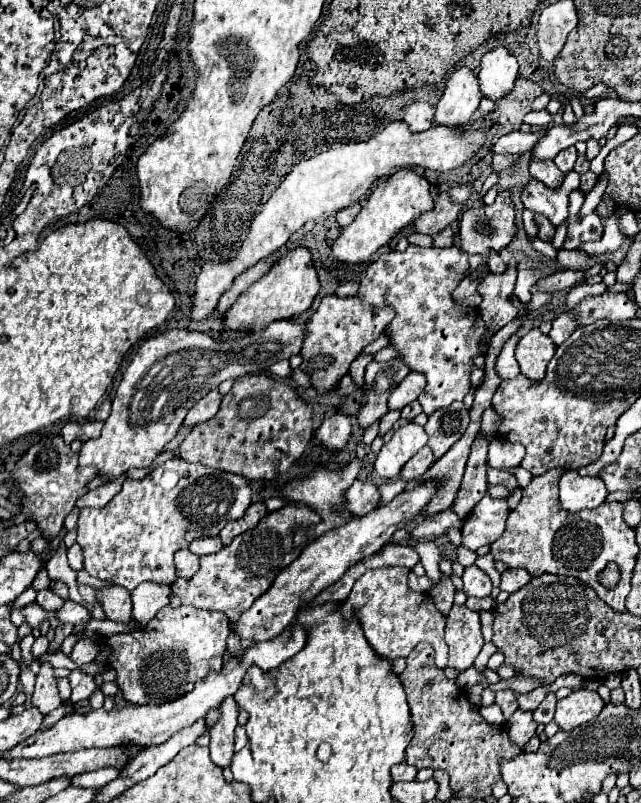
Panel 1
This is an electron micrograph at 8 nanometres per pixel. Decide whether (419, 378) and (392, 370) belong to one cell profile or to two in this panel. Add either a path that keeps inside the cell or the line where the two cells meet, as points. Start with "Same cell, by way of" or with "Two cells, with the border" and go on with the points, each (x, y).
Two cells, with the border (390, 410), (388, 408), (388, 400), (391, 393), (411, 371)

